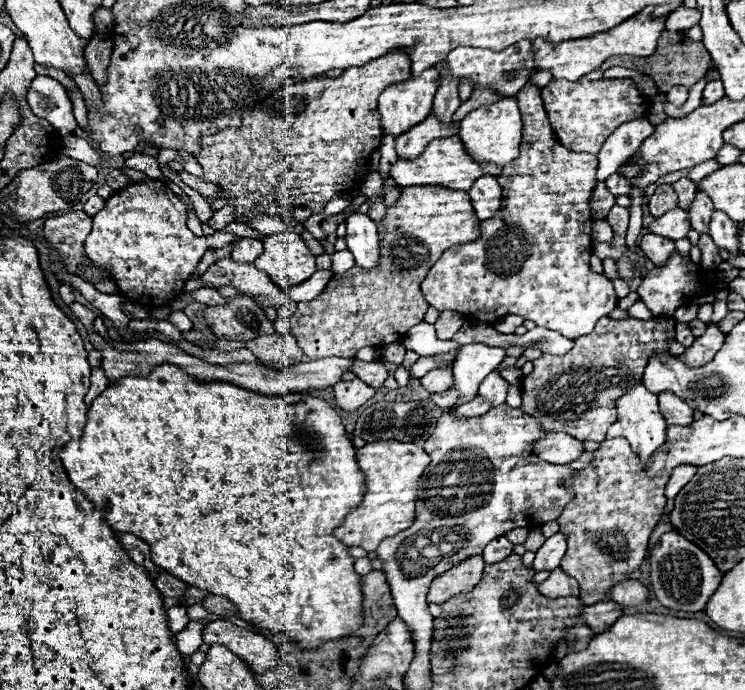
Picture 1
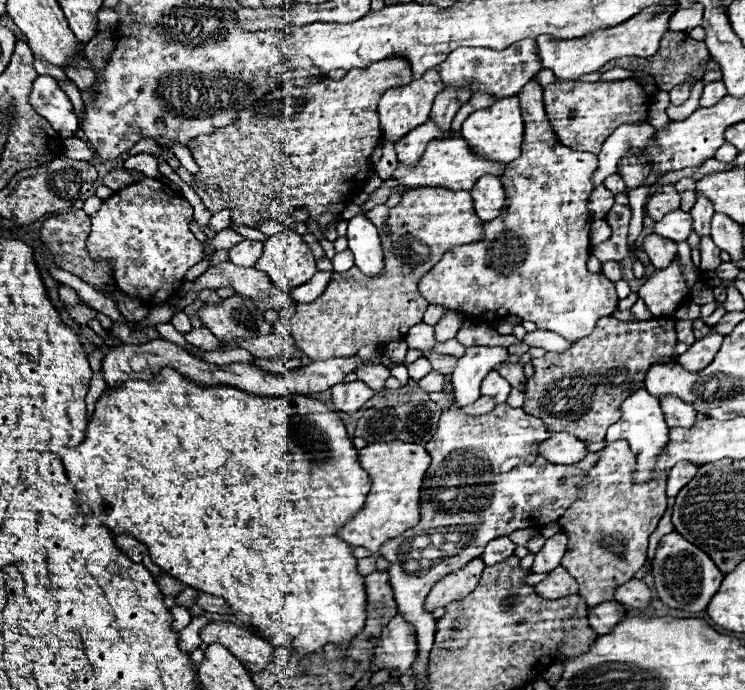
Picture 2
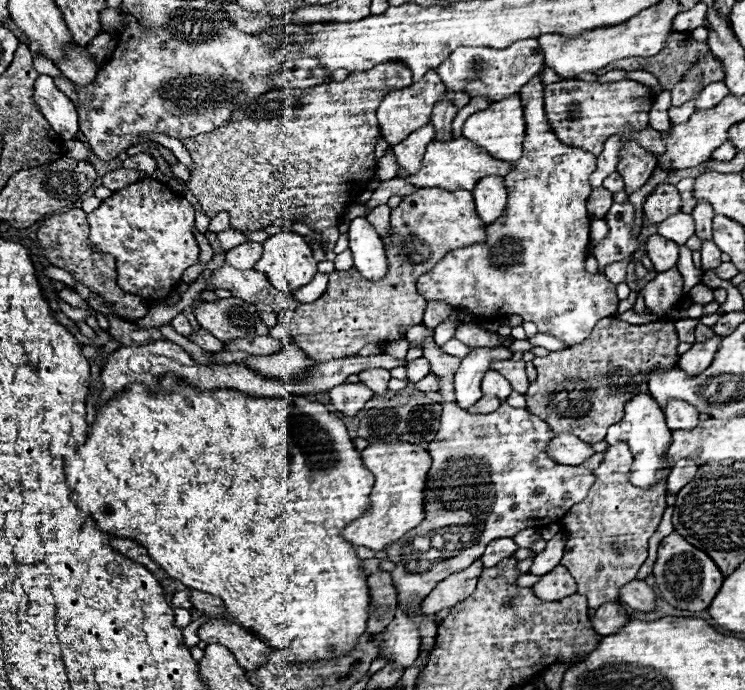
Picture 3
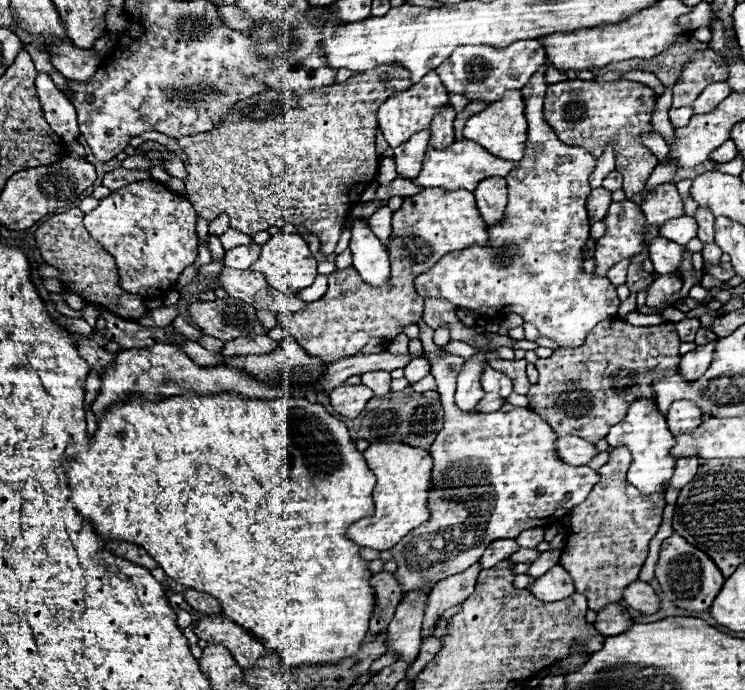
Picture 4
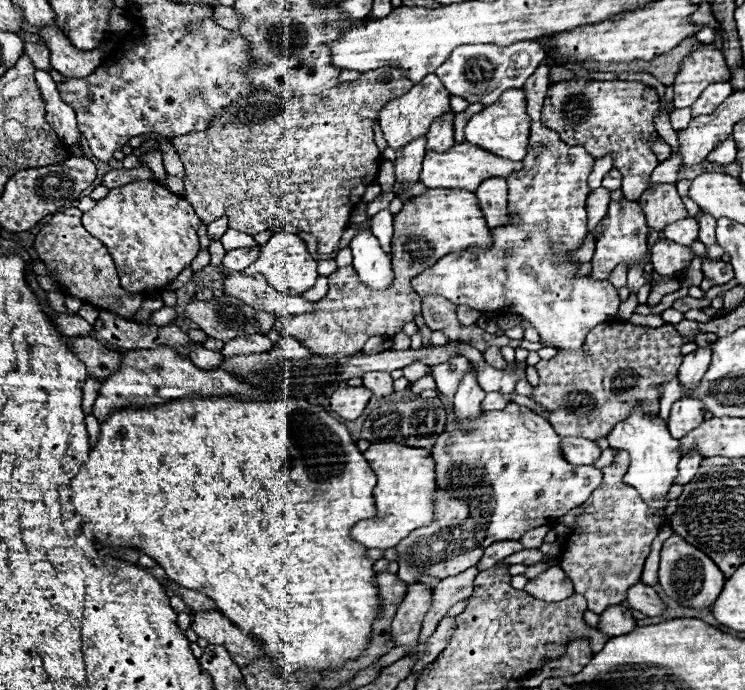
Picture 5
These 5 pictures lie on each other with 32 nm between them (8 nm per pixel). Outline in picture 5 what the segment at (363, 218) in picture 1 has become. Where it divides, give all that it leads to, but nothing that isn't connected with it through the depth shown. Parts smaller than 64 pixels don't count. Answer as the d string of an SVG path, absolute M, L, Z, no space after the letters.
M358 230L350 242L354 268L360 280L372 290L384 290L392 282L392 266L378 238L370 230Z

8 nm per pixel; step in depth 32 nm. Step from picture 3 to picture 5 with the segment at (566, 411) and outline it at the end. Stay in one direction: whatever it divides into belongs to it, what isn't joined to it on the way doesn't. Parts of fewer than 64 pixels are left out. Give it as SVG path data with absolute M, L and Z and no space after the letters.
M608 320L588 332L582 348L572 352L558 350L552 360L540 360L536 364L540 384L532 388L532 400L548 410L548 422L558 436L598 440L640 402L648 412L658 412L658 384L678 374L682 364L680 346L684 342L672 324L648 328Z

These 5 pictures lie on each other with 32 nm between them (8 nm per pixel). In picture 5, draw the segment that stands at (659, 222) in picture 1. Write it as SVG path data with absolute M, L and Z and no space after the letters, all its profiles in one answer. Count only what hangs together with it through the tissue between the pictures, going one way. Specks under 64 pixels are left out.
M684 218L684 220L676 220L672 224L668 224L662 230L662 236L668 240L674 240L682 246L688 246L692 240L698 238L698 222L694 218Z

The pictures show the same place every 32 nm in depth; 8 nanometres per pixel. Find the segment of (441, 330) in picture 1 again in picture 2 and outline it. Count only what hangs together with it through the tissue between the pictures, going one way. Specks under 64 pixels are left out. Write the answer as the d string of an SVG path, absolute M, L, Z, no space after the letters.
M446 312L442 316L442 320L436 324L436 340L438 342L444 342L444 340L454 338L460 326L462 326L460 314L458 312Z

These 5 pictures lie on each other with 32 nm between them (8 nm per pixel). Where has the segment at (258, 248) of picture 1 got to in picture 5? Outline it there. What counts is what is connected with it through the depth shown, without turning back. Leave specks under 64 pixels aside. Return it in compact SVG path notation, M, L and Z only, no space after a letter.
M260 246L228 250L226 256L222 258L222 266L224 266L226 270L244 270L244 268L248 268L248 266L256 260L256 256L260 254L258 248L260 248Z

